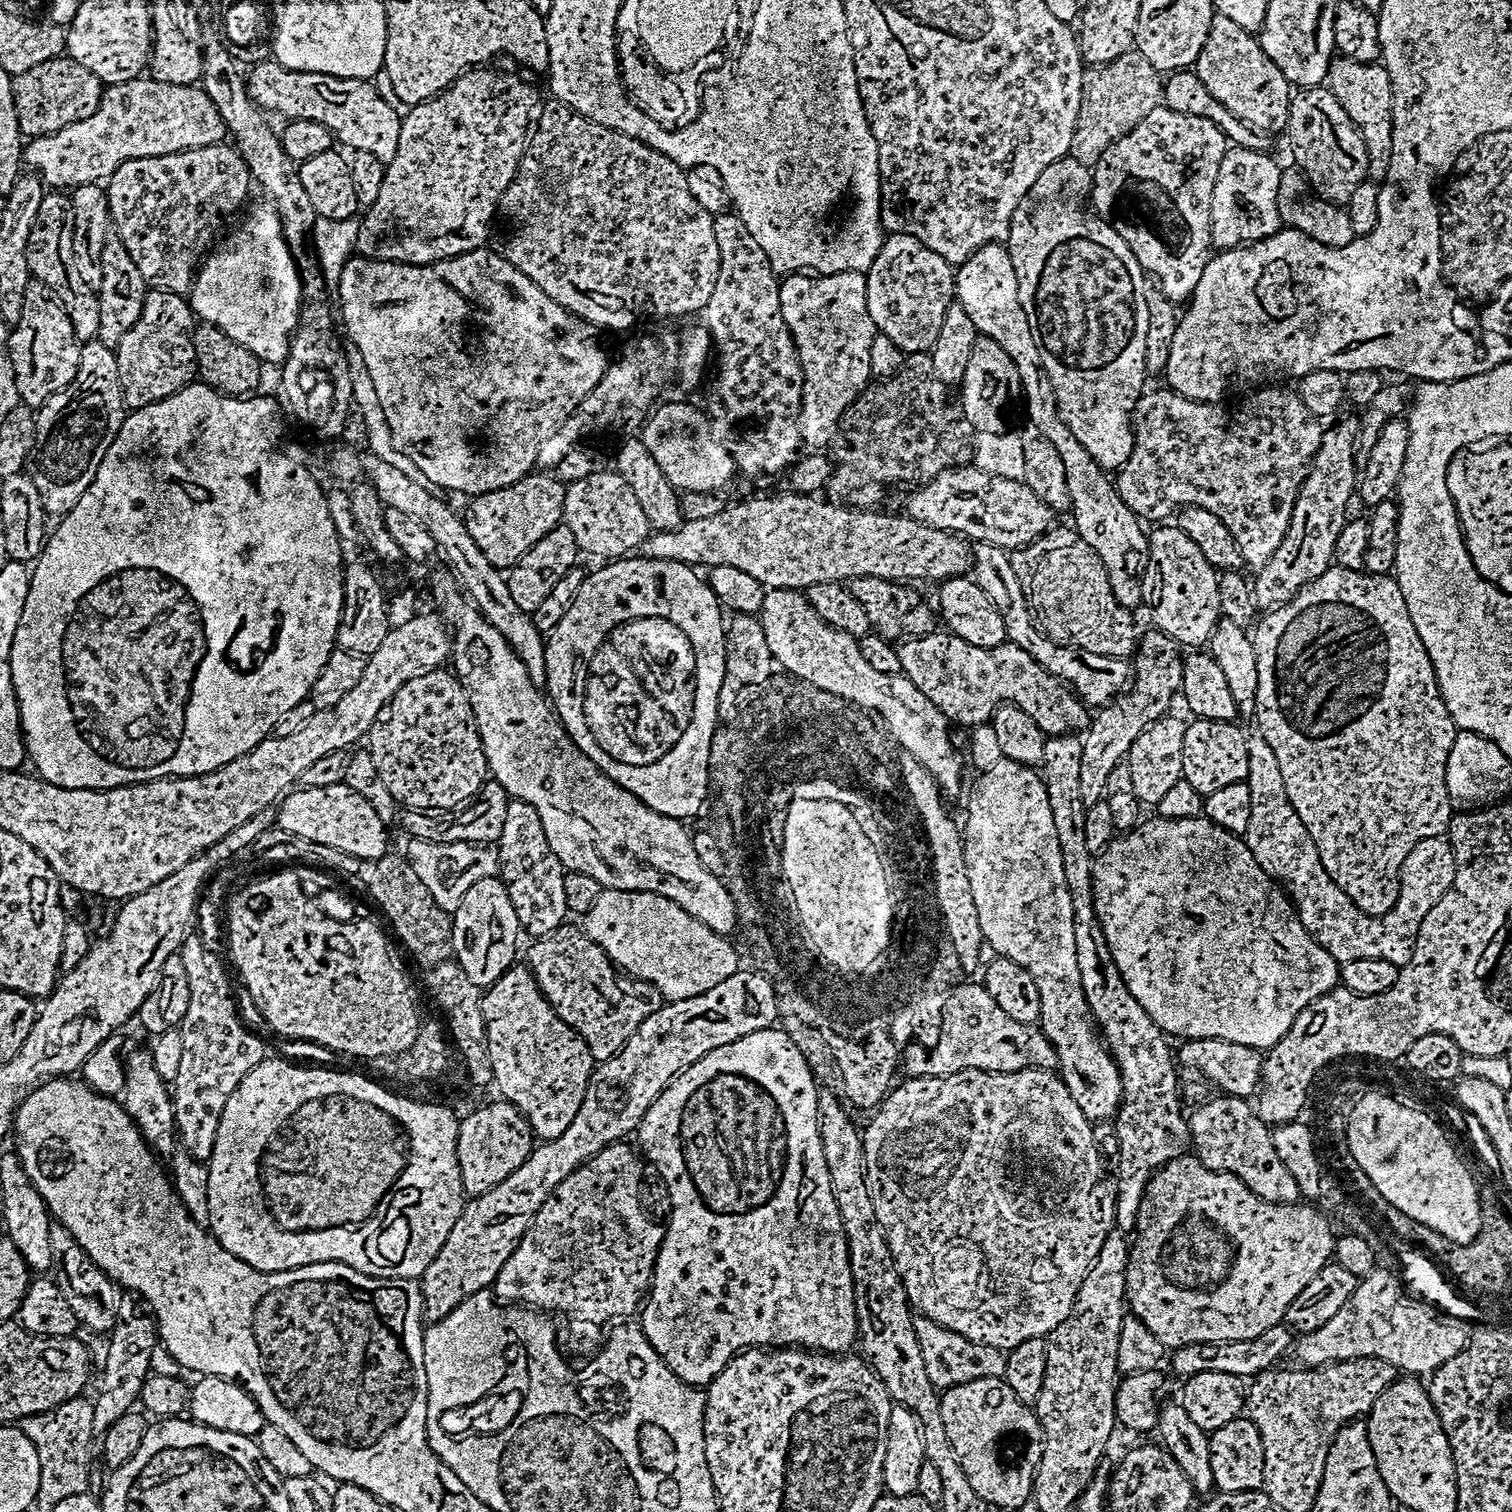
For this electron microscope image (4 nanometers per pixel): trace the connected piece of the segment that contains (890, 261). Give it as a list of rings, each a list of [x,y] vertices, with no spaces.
[[[893,232],[878,250],[866,275],[866,306],[877,333],[890,338],[906,354],[931,353],[934,342],[938,342],[938,330],[942,330],[942,318],[946,318],[946,310],[954,303],[953,265],[918,242],[918,238]]]

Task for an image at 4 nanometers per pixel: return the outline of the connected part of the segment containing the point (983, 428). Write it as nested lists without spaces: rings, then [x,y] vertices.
[[[977,335],[974,350],[970,350],[970,362],[966,362],[966,374],[962,385],[962,403],[966,414],[980,432],[1003,433],[1004,411],[1011,400],[1021,399],[1020,375],[1006,350],[998,346],[989,336]]]

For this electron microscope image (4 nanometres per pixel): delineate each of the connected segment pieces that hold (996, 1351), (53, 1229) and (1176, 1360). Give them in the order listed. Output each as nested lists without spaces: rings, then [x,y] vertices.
[[[919,1314],[913,1317],[913,1322],[926,1374],[929,1375],[931,1384],[938,1390],[952,1388],[955,1384],[974,1381],[982,1377],[1002,1378],[1004,1376],[1007,1355],[1003,1349],[992,1347],[989,1344],[976,1343]]]
[[[57,1220],[50,1225],[50,1250],[54,1279],[69,1303],[70,1310],[73,1310],[77,1325],[102,1336],[109,1335],[116,1324],[119,1304],[123,1298],[115,1281],[85,1254],[69,1231]]]
[[[1281,1322],[1262,1330],[1258,1338],[1245,1340],[1223,1340],[1222,1342],[1198,1342],[1197,1344],[1184,1344],[1171,1353],[1172,1368],[1187,1378],[1194,1374],[1206,1374],[1215,1370],[1217,1374],[1234,1374],[1241,1378],[1252,1378],[1261,1372],[1267,1372],[1277,1363],[1276,1360],[1284,1351],[1291,1349],[1294,1344],[1294,1332],[1288,1324]]]

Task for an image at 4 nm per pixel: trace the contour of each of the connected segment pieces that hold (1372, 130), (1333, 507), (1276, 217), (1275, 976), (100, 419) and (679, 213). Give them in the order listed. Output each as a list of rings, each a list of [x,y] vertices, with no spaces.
[[[1337,55],[1328,68],[1326,87],[1334,94],[1334,98],[1338,98],[1342,110],[1346,110],[1346,114],[1350,114],[1354,126],[1359,130],[1360,137],[1364,140],[1368,155],[1367,179],[1377,182],[1384,181],[1390,170],[1390,158],[1394,146],[1394,138],[1392,137],[1394,94],[1392,93],[1390,74],[1385,70],[1383,63],[1367,64],[1366,62],[1358,62],[1354,58]]]
[[[1340,420],[1337,424],[1329,423],[1324,430],[1320,448],[1312,461],[1308,475],[1304,477],[1304,485],[1300,487],[1300,497],[1294,502],[1294,510],[1290,518],[1290,526],[1286,530],[1286,538],[1282,538],[1282,546],[1274,550],[1270,562],[1258,569],[1254,576],[1254,599],[1261,609],[1282,608],[1292,600],[1314,578],[1318,578],[1333,563],[1334,542],[1338,542],[1338,534],[1342,530],[1348,508],[1348,499],[1353,499],[1358,488],[1358,441],[1361,421]]]
[[[1229,147],[1222,158],[1222,166],[1218,166],[1218,182],[1214,182],[1214,198],[1210,202],[1210,218],[1212,219],[1213,249],[1239,248],[1247,246],[1254,240],[1264,240],[1280,231],[1282,221],[1278,210],[1278,182],[1281,165],[1276,165],[1268,157],[1267,151],[1259,152],[1253,148]]]
[[[1200,816],[1181,820],[1151,819],[1145,819],[1131,832],[1113,838],[1104,851],[1095,857],[1092,866],[1094,878],[1092,893],[1096,913],[1106,934],[1110,954],[1114,954],[1114,962],[1130,994],[1138,998],[1142,1010],[1146,1010],[1146,1014],[1150,1014],[1150,1018],[1154,1018],[1154,1022],[1169,1037],[1180,1036],[1179,1038],[1184,1040],[1225,1040],[1261,1050],[1271,1048],[1286,1035],[1294,1018],[1298,1018],[1303,1008],[1330,989],[1337,987],[1340,964],[1309,934],[1306,926],[1302,926],[1291,899],[1281,891],[1272,877],[1265,874],[1262,866],[1258,866],[1254,854],[1250,854],[1250,850],[1237,833],[1222,830],[1207,818]]]
[[[97,339],[83,341],[75,378],[36,412],[36,435],[42,439],[34,456],[34,479],[49,517],[63,518],[78,506],[78,498],[94,482],[125,415],[115,351]]]
[[[552,102],[552,105],[541,114],[540,121],[538,120],[539,116],[525,143],[524,153],[520,156],[520,165],[510,182],[510,186],[506,186],[506,190],[500,195],[498,205],[498,228],[500,224],[500,233],[497,236],[495,233],[494,236],[495,251],[499,252],[505,260],[512,263],[518,270],[522,270],[522,274],[526,274],[526,278],[530,278],[530,282],[537,284],[549,298],[554,302],[558,302],[558,306],[562,306],[565,310],[572,312],[576,316],[581,316],[585,322],[596,325],[597,329],[600,330],[604,330],[604,328],[628,328],[631,324],[638,323],[643,316],[688,316],[691,312],[696,312],[696,314],[703,313],[706,302],[710,302],[710,294],[714,290],[714,282],[718,282],[718,241],[714,238],[713,213],[702,210],[702,206],[698,206],[698,201],[695,200],[694,194],[690,194],[690,186],[686,186],[685,169],[675,164],[670,158],[666,158],[666,154],[646,146],[641,140],[636,140],[632,136],[627,136],[621,132],[614,131],[612,128],[607,128],[601,124],[594,123],[592,120],[587,120],[582,114],[578,114],[575,110],[568,108],[562,103]]]

